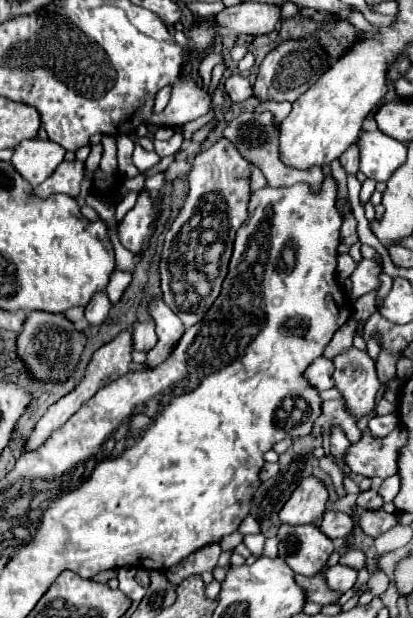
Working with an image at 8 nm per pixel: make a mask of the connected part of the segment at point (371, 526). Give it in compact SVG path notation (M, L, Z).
M378 509L378 511L360 511L360 529L370 535L370 537L378 537L380 533L392 529L396 525L396 517Z

